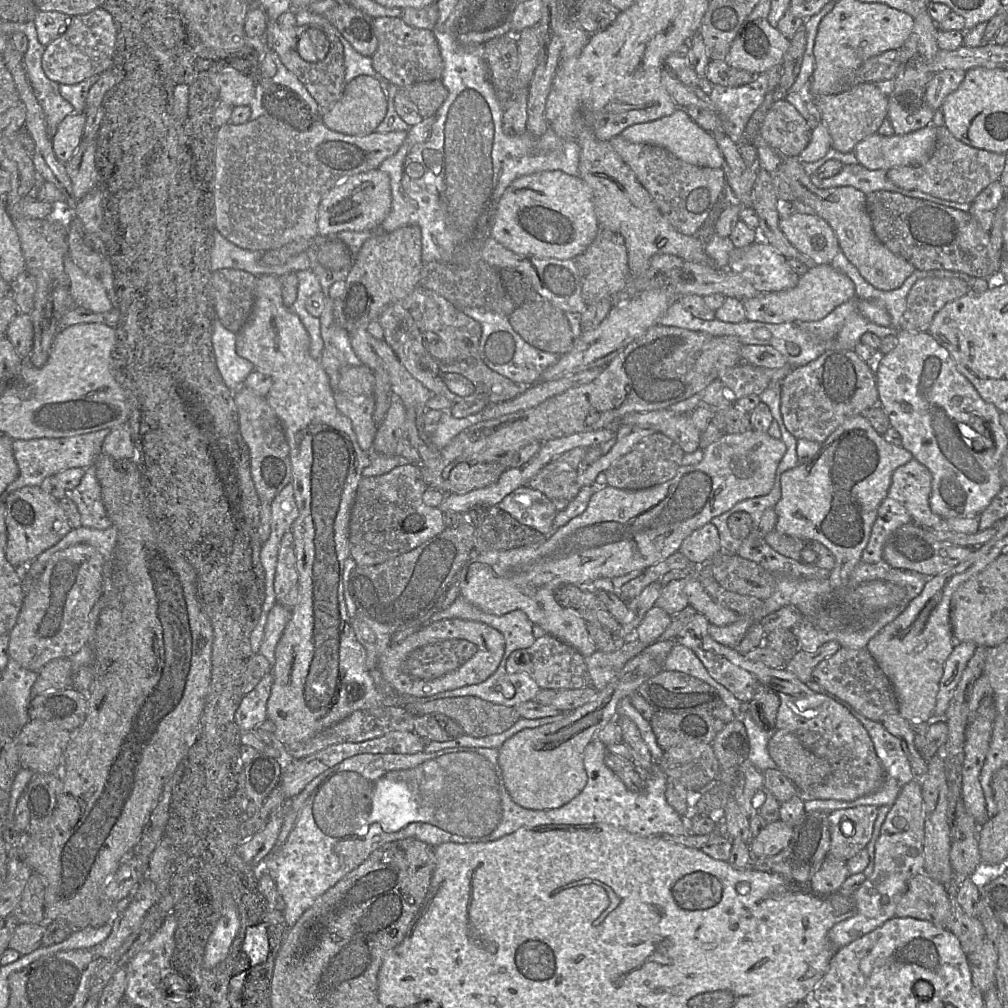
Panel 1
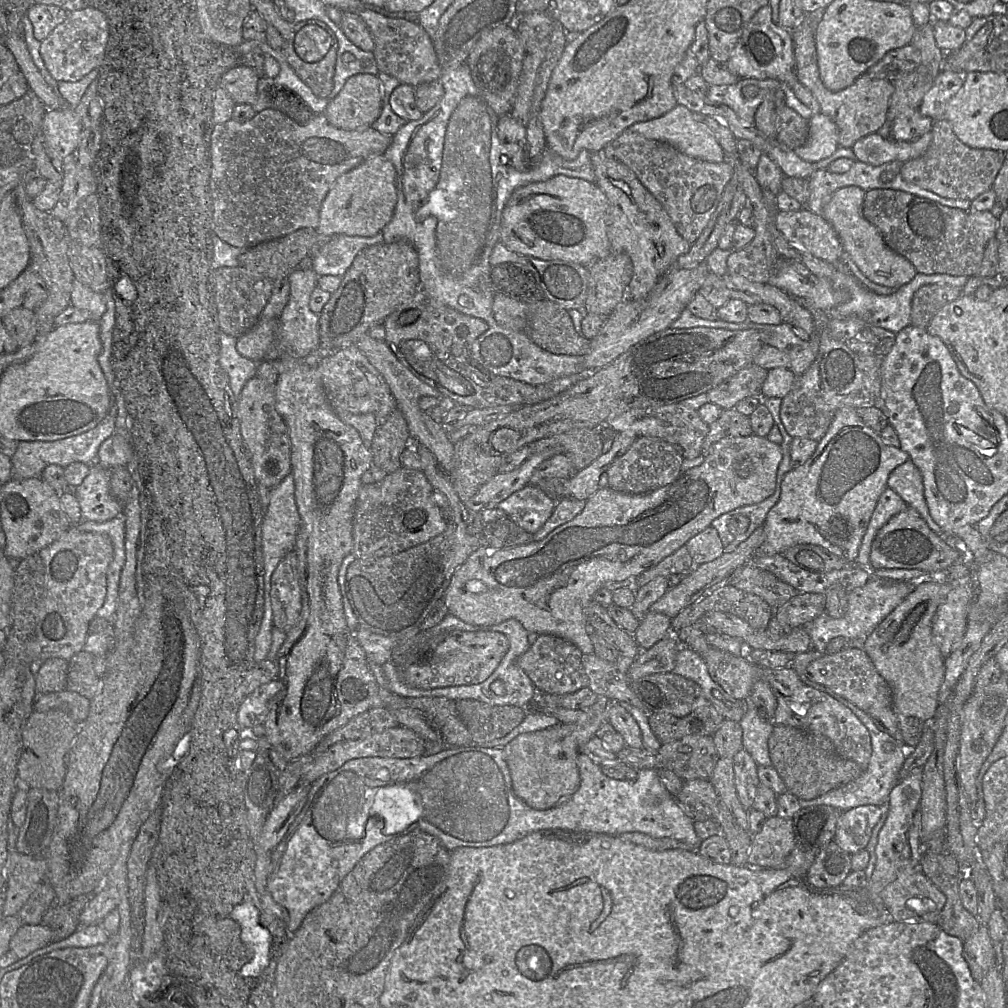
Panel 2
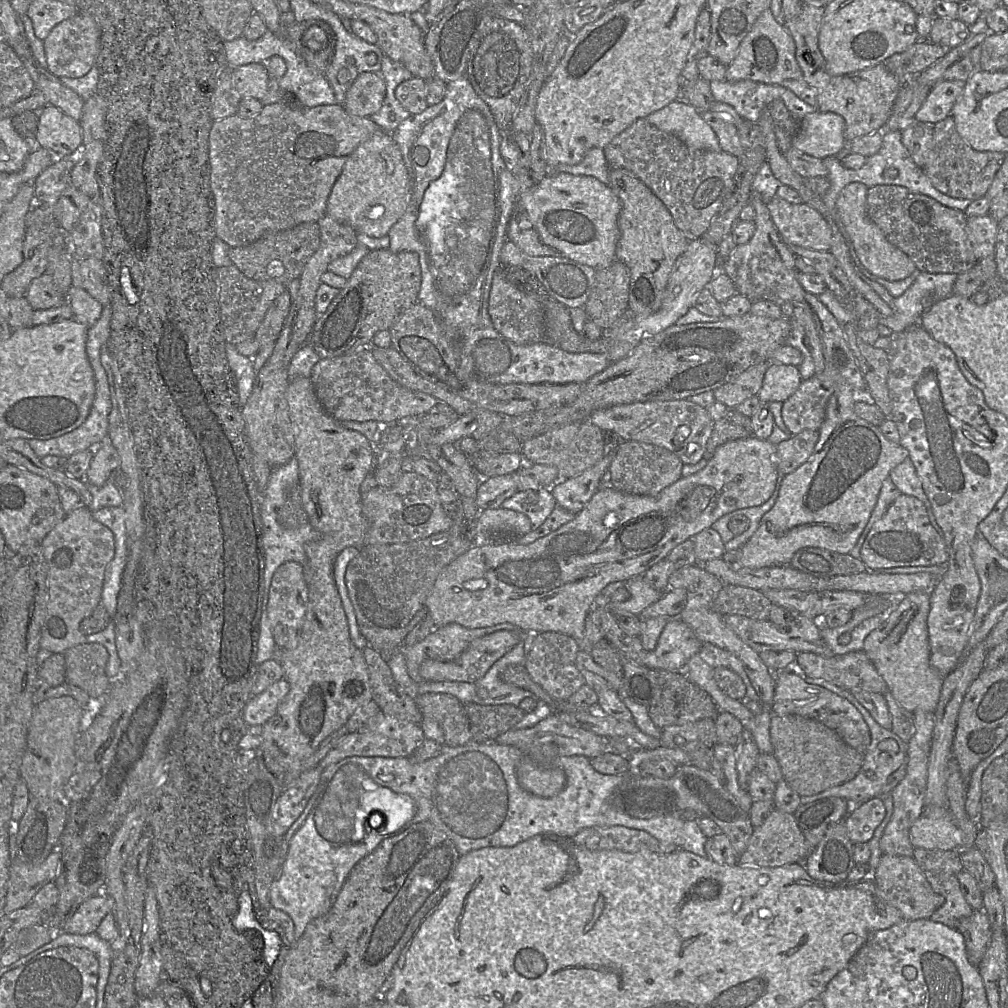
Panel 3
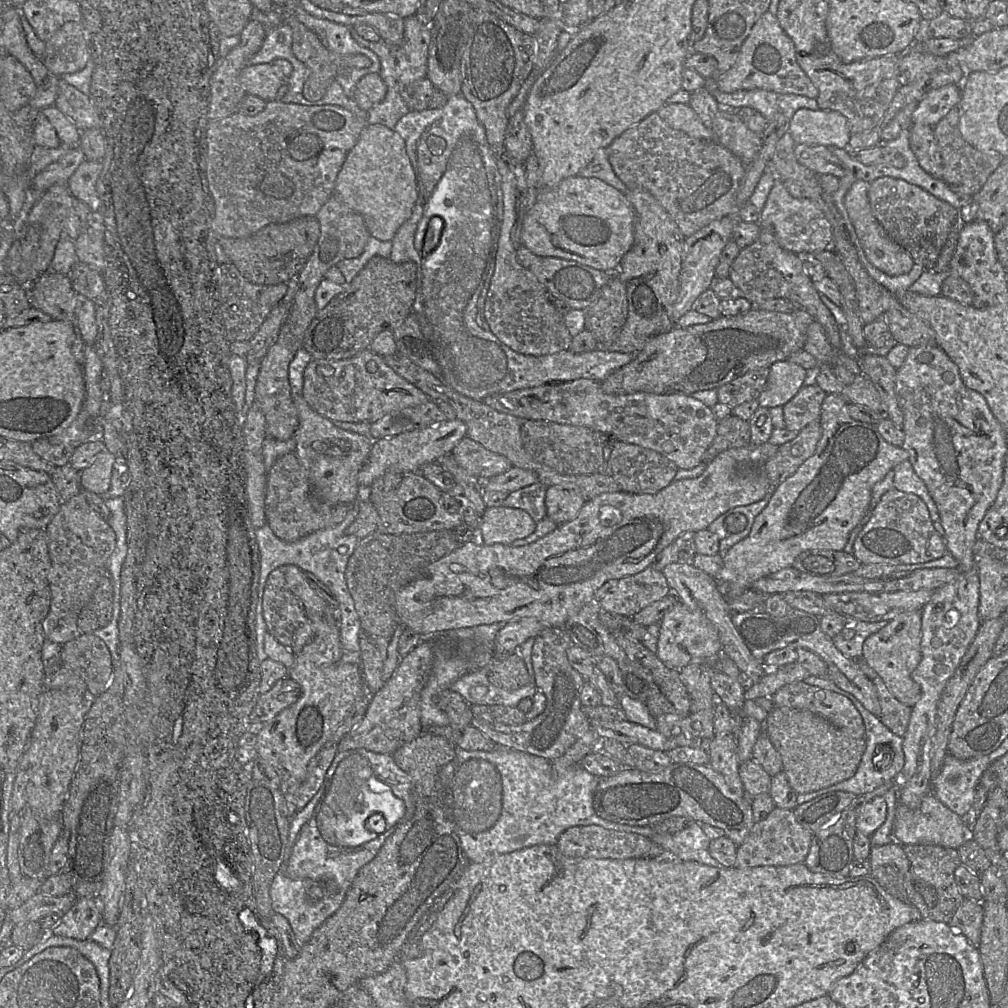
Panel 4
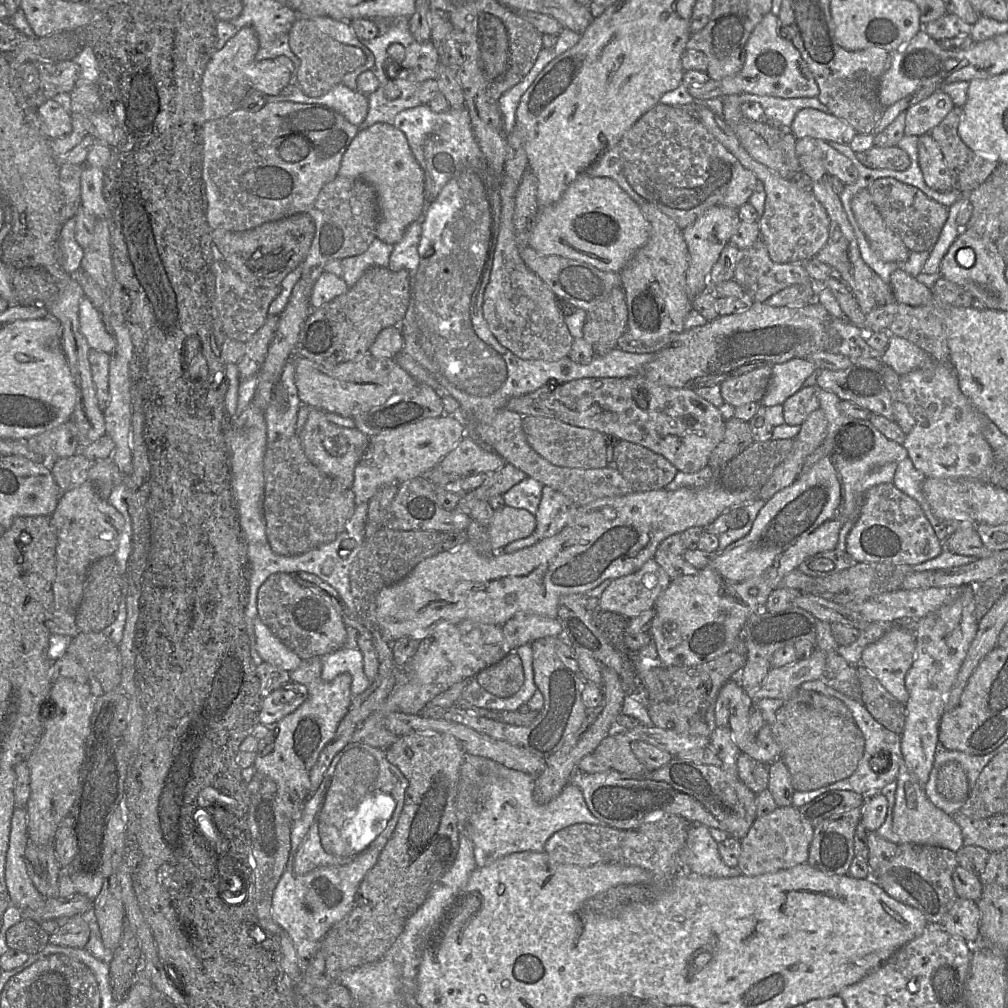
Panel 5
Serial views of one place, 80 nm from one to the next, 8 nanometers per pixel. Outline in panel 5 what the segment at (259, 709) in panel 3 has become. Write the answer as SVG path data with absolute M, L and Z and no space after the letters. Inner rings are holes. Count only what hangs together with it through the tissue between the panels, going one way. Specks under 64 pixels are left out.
M289 681L262 698L258 722L271 726L295 711L307 698L307 688Z

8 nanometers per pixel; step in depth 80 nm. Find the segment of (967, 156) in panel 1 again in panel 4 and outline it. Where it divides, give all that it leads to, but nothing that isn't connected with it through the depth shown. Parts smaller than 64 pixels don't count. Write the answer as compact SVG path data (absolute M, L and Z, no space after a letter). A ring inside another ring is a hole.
M954 107L933 127L942 158L943 174L941 179L953 192L974 196L999 166L1002 157L996 153L981 152L969 145L962 139L958 125L959 109Z

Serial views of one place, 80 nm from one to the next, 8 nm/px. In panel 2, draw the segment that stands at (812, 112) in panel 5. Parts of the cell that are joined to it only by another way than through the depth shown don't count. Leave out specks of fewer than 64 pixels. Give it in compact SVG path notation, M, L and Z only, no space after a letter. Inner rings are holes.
M819 112L809 118L807 142L793 151L802 160L816 163L832 155L838 147L836 123L829 116Z

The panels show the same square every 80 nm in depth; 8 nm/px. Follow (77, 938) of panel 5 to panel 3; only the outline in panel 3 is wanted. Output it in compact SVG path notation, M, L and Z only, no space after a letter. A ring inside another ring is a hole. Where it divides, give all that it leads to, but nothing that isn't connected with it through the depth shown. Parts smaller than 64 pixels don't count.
M102 890L84 901L64 923L61 931L78 935L94 933L110 912L111 900Z

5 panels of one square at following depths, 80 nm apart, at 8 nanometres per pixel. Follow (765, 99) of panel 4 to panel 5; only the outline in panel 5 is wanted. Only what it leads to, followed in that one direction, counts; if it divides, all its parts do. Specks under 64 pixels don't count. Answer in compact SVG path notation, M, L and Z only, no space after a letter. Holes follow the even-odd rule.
M740 93L738 96L741 104L745 102L759 103L769 123L782 129L789 129L796 113L803 108L828 112L827 107L817 97L781 98L752 93Z

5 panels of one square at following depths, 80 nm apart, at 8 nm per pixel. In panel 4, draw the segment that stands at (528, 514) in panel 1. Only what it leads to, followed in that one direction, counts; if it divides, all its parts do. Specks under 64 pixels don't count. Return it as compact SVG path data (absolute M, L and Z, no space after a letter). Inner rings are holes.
M537 482L509 493L502 506L525 510L538 523L546 517L545 494L546 486Z

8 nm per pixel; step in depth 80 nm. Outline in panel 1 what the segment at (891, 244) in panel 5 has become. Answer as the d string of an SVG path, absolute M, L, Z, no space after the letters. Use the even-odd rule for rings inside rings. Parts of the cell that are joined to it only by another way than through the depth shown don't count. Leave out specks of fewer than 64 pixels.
M783 158L776 173L791 187L796 200L810 206L834 231L840 250L860 275L881 291L892 291L902 286L915 267L904 258L889 251L876 237L866 209L866 195L854 187L819 189L810 181L797 158Z

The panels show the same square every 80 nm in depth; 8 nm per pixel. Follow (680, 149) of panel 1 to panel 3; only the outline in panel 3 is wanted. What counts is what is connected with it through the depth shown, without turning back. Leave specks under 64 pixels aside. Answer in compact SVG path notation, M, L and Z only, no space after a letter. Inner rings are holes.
M675 100L645 119L659 130L677 136L690 148L722 151L715 132L686 100Z

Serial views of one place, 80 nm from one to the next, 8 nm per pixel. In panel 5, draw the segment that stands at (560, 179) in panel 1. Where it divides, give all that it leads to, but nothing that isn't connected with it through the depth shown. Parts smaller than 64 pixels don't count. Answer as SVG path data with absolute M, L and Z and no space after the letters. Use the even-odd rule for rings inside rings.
M582 174L560 200L539 210L527 245L543 255L586 262L602 271L620 272L649 240L651 225L636 203L613 179Z

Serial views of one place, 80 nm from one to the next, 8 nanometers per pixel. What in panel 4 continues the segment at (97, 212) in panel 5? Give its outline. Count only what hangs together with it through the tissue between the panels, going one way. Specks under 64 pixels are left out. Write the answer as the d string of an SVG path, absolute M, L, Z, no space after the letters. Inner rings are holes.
M84 160L67 183L73 197L86 203L92 212L101 209L96 184L102 169L103 161Z

